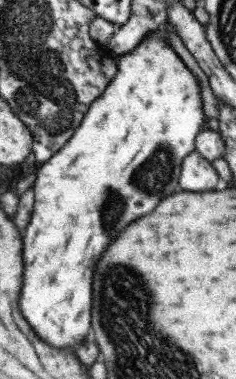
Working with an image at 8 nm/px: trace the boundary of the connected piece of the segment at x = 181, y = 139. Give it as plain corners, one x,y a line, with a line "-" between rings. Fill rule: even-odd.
152,31
148,32
138,46
130,52
124,54
122,58
116,60
118,73
113,78
112,83
108,84
107,90
102,96
91,105
86,112
80,126
76,128
74,135
68,140
68,143
62,147
54,156
51,156
46,162
41,163
41,167
36,172
36,180
34,182
34,207
30,222
24,232
24,288
20,294
20,310
24,314
24,318
32,324
32,328
36,330
36,334
40,334
48,344
56,346
56,348
68,348
74,346
76,342
82,342
86,338
86,332
90,328
90,308
92,308
92,280
94,280
94,270
96,264
100,260
100,256
104,254
104,250
108,248
108,244
112,240
118,238
118,234
130,226
134,220
138,220
140,216
152,212
162,196
170,196
178,184
182,161
190,152
195,151
195,141
199,136
199,132
207,126
207,118
203,114
202,100
200,98
199,80
190,69
182,62
180,56
174,51
167,40
162,40
158,36
152,36
-
138,172
134,176
134,186
136,186
136,194
132,200
128,200
128,174

